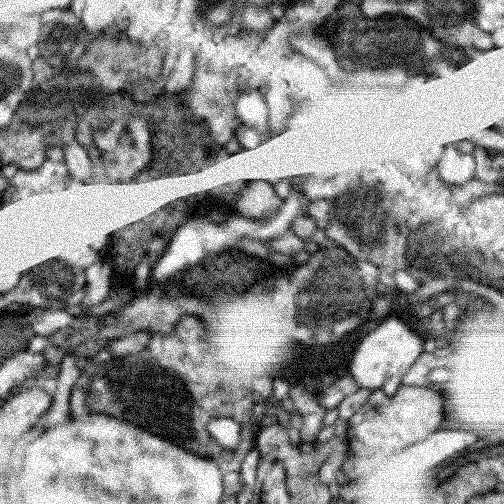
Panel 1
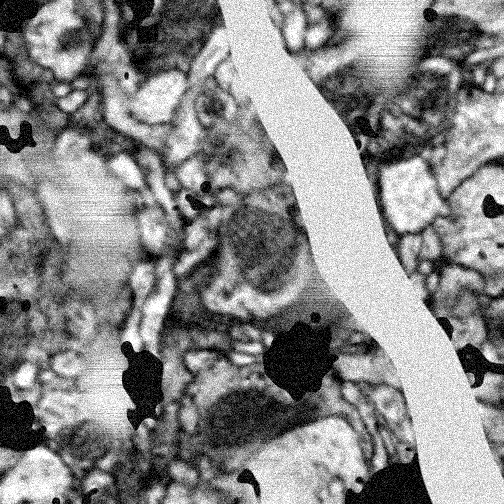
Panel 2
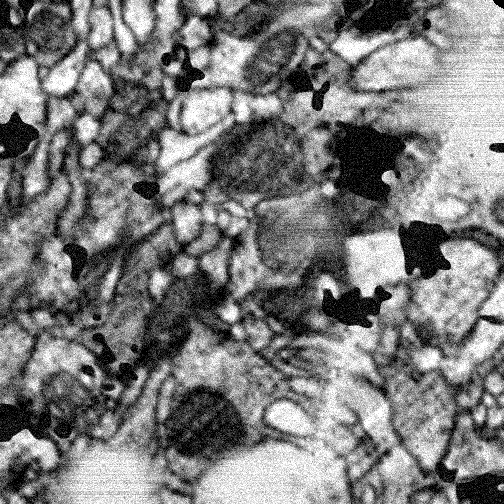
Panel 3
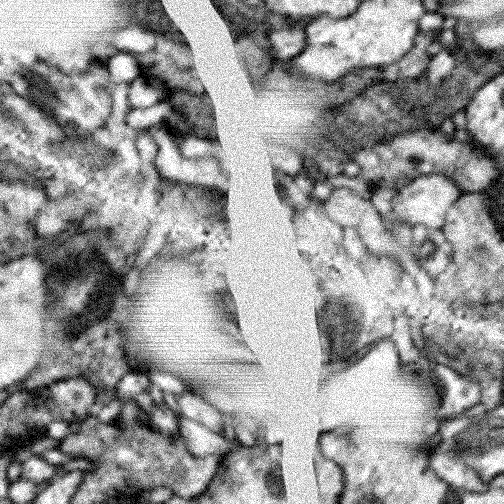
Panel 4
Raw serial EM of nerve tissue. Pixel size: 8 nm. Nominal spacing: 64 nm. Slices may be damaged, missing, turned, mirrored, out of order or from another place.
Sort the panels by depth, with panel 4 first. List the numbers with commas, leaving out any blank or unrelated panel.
4, 2, 1, 3

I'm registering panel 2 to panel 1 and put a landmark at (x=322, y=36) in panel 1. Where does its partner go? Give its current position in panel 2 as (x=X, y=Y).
(x=146, y=56)

